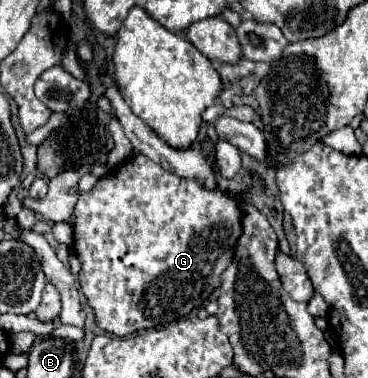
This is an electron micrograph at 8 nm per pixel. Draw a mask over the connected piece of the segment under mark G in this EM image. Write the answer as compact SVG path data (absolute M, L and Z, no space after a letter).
M140 153L108 171L94 189L82 193L74 219L72 247L82 263L78 275L82 293L94 309L96 325L118 337L164 327L200 307L220 285L220 275L230 265L234 243L240 237L238 199L218 189L202 189L198 181L182 179Z

